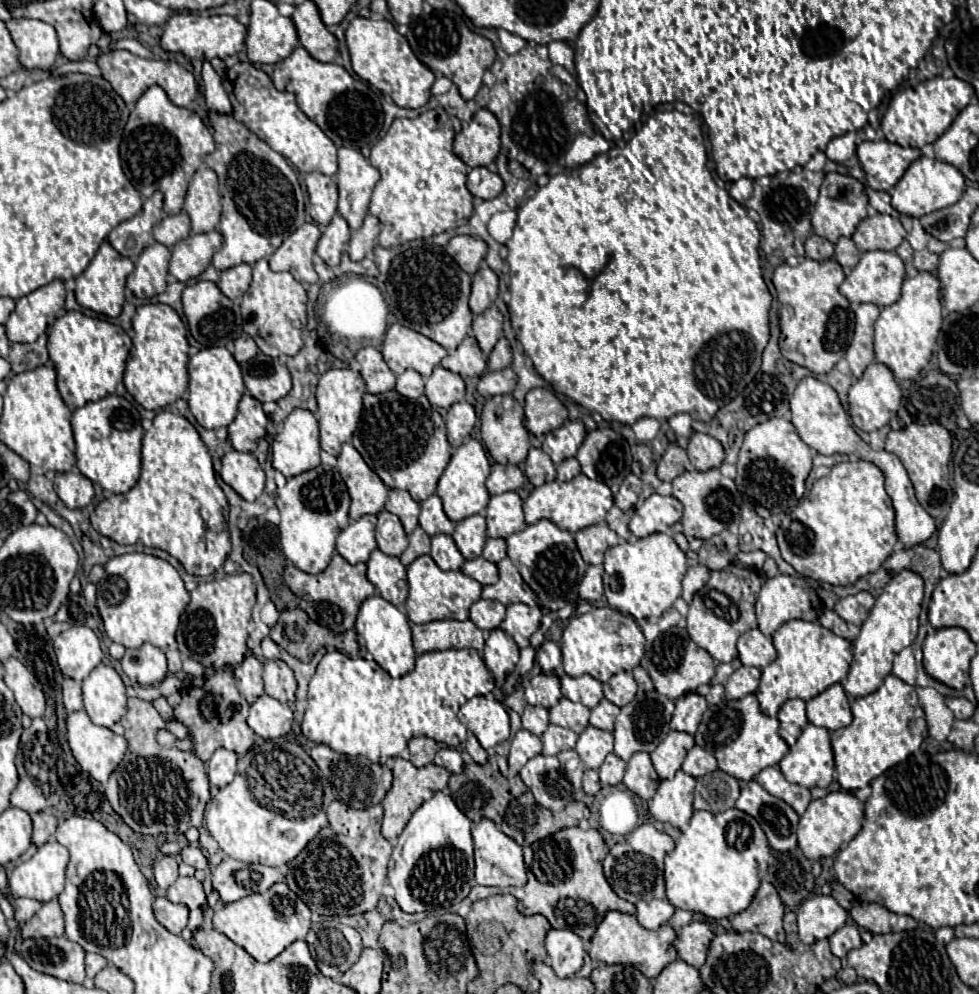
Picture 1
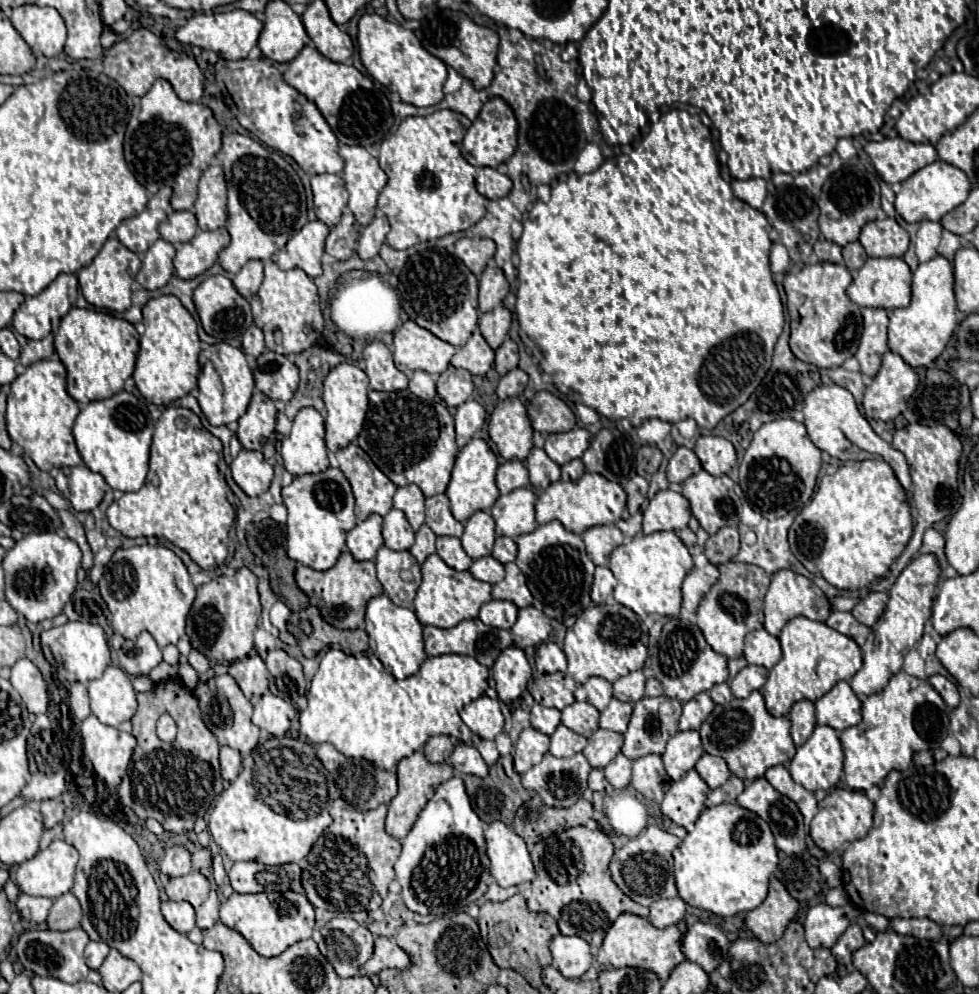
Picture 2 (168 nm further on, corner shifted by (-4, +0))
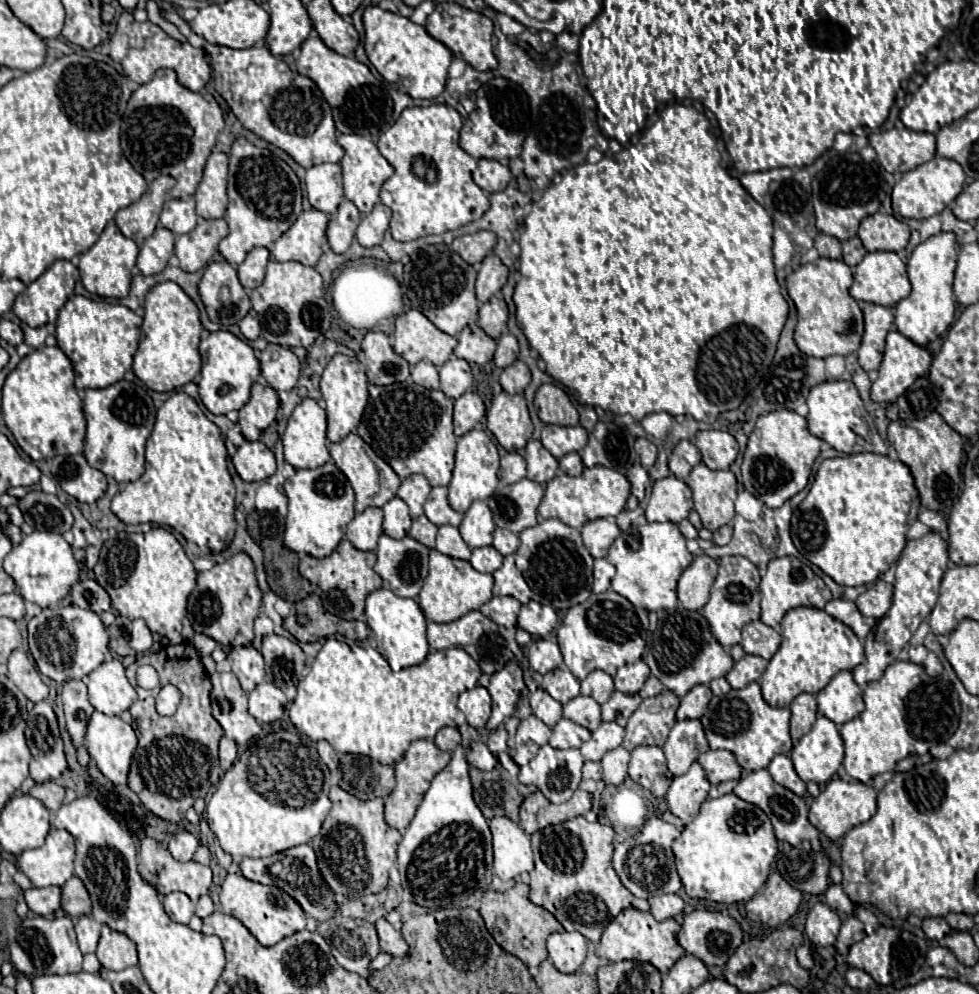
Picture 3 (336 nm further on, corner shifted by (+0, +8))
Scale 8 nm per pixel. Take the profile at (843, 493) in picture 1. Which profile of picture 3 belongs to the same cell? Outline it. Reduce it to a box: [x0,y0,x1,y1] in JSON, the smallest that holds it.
[790,453,918,585]

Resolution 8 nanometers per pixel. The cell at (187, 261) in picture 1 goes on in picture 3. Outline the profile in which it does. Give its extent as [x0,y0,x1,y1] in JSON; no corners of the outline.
[174,219,228,271]

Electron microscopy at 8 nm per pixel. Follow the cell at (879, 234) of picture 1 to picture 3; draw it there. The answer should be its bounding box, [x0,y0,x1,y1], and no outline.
[858,213,910,251]

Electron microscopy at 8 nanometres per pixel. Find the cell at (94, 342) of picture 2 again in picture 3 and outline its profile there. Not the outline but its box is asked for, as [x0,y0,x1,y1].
[56,295,142,389]

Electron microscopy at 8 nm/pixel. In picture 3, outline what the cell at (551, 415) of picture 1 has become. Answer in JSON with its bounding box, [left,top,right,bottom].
[534,383,578,425]

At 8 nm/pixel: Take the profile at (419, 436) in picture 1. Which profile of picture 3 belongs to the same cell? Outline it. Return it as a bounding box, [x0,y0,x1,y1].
[356,379,456,487]

